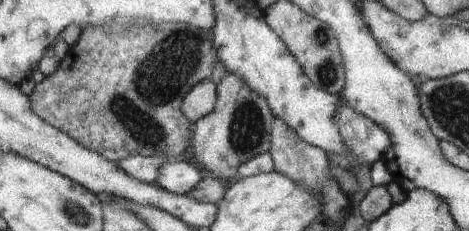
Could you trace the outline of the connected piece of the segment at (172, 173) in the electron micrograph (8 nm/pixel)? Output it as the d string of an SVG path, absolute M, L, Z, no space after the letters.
M172 159L158 168L156 185L170 193L183 196L192 191L201 179L200 171L186 159Z

